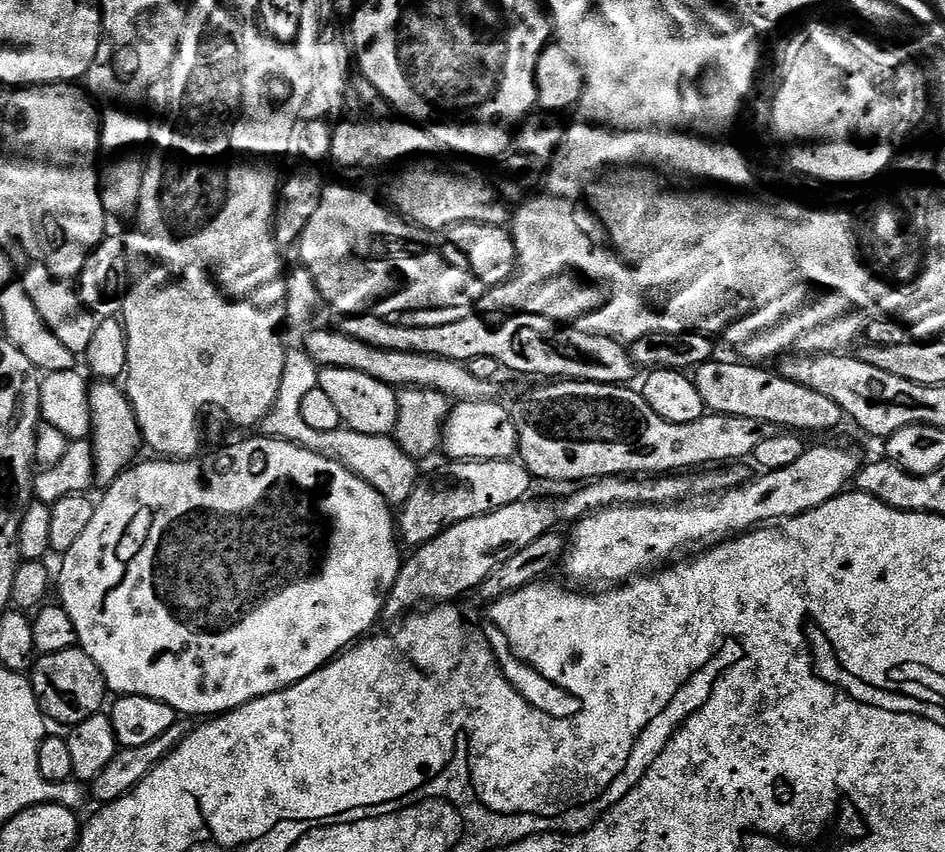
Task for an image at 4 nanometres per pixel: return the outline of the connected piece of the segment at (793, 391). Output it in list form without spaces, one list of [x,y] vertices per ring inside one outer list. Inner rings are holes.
[[[713,358],[707,360],[701,368],[695,369],[694,379],[696,382],[696,389],[698,394],[702,396],[702,402],[704,403],[705,409],[709,413],[718,415],[718,416],[737,416],[738,418],[758,418],[758,422],[770,422],[771,424],[776,425],[777,429],[780,430],[791,430],[796,434],[809,434],[808,432],[828,432],[831,428],[836,428],[840,423],[845,423],[846,417],[844,412],[838,406],[838,402],[833,402],[831,398],[826,398],[826,394],[818,394],[818,390],[810,390],[806,386],[802,386],[798,382],[793,380],[788,380],[786,377],[780,375],[779,371],[772,370],[772,372],[767,372],[767,367],[757,366],[752,362],[735,362],[736,364],[719,364],[719,359]]]

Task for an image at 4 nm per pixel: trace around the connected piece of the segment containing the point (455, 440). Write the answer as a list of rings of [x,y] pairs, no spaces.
[[[492,398],[462,400],[451,405],[442,437],[442,452],[449,461],[511,460],[517,455],[520,443],[511,411],[494,401]]]

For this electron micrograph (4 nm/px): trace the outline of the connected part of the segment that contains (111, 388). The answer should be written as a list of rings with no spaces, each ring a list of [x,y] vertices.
[[[99,381],[89,389],[88,403],[92,420],[90,441],[95,452],[95,483],[100,486],[114,483],[122,472],[132,467],[139,457],[136,455],[142,449],[138,418],[128,401],[127,391],[118,387],[114,382]]]

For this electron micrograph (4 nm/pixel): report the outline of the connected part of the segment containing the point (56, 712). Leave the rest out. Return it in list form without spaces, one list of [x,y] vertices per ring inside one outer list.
[[[79,646],[58,650],[58,654],[37,655],[30,669],[30,679],[40,711],[49,721],[57,720],[63,726],[86,722],[86,718],[101,715],[103,708],[100,707],[110,696],[102,670],[98,670],[94,658],[90,658],[90,654],[83,652]]]

